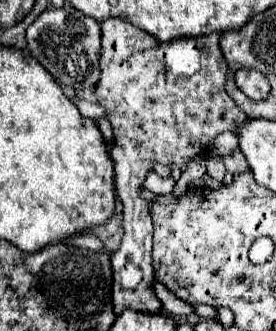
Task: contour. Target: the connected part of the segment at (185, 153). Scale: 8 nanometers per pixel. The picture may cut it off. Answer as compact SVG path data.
M110 17L100 23L102 29L102 53L100 53L100 81L96 83L96 99L106 109L108 121L114 131L114 141L110 149L110 157L116 163L116 191L124 205L124 237L118 251L110 255L112 263L112 303L114 313L120 315L124 309L136 309L144 313L160 313L162 303L158 301L152 289L152 213L150 201L142 195L144 179L154 169L156 163L176 165L186 169L186 163L198 155L206 153L208 143L220 135L222 131L236 133L240 123L248 121L248 115L242 113L228 93L224 91L228 63L220 51L220 33L194 37L198 49L198 69L192 75L174 75L168 63L162 61L160 47L162 43L154 39L150 33L126 23L124 19Z

